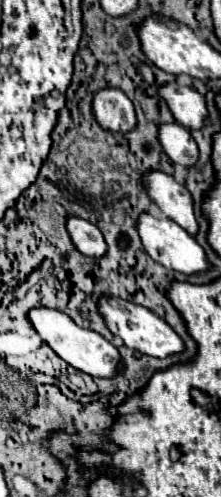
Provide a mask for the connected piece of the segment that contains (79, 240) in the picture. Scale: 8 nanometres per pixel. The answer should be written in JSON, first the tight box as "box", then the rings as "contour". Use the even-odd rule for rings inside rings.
{"box":[66,215,106,257],"contour":[[[68,215],[66,217],[66,229],[70,233],[70,239],[72,239],[74,247],[80,253],[84,253],[88,257],[100,257],[100,255],[106,253],[104,237],[102,237],[100,229],[96,225],[92,225],[90,221]]]}

